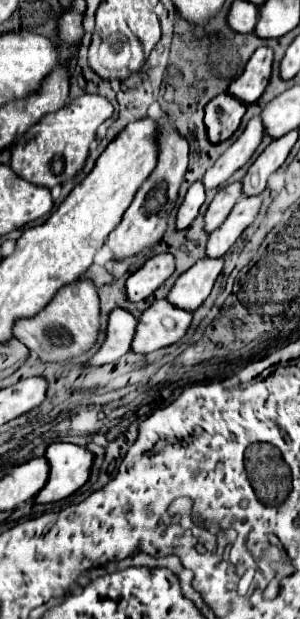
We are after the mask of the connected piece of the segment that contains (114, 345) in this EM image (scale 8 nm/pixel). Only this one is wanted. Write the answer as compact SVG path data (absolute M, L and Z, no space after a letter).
M127 309L111 311L105 343L85 363L85 367L99 367L99 365L115 363L119 357L129 353L131 351L131 341L133 341L135 327L137 327L137 319Z

